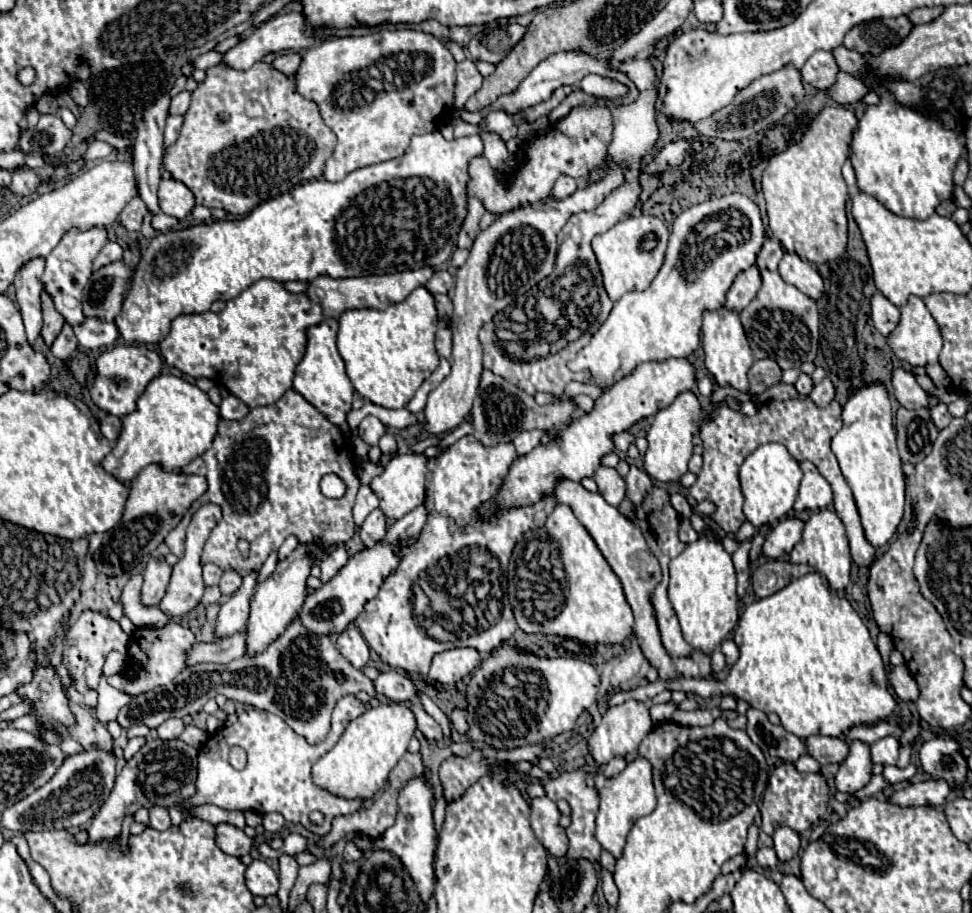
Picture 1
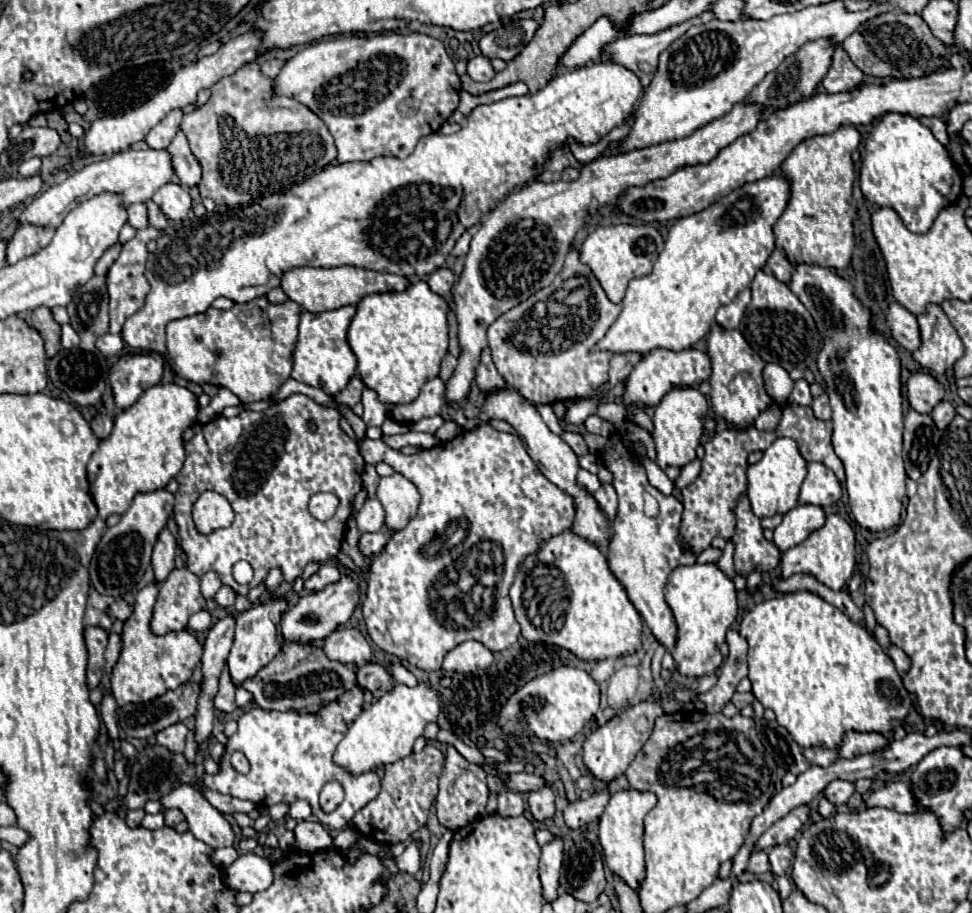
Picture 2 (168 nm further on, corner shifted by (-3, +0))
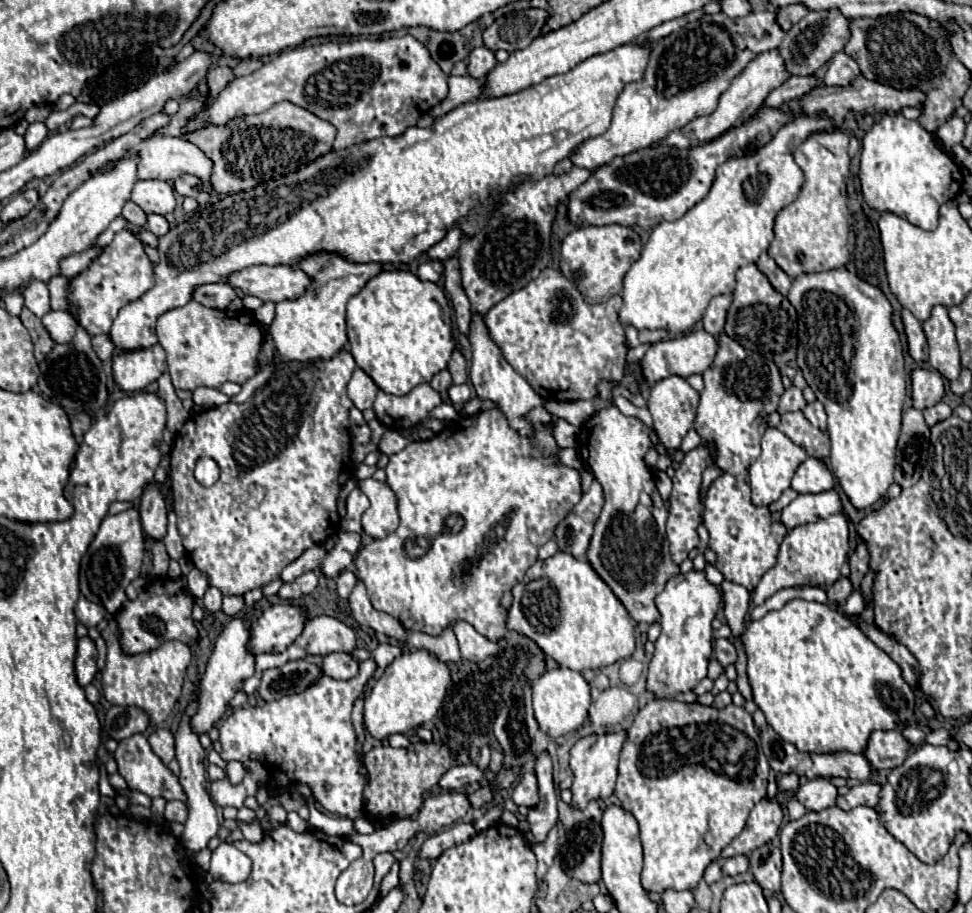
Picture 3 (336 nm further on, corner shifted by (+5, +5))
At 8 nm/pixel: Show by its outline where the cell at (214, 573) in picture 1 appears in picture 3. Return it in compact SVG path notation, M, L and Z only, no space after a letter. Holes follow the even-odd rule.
M192 569L186 579L188 579L188 587L196 599L200 599L206 593L206 589L210 587L206 573L202 573L200 569Z

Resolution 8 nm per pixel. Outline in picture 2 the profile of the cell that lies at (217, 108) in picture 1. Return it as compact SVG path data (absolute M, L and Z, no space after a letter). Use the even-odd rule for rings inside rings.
M254 62L244 64L232 76L226 76L220 82L216 82L212 86L210 100L182 118L182 132L186 134L190 148L204 170L202 182L198 186L200 196L230 208L242 206L246 202L252 202L254 198L274 194L278 190L288 190L292 182L298 184L306 180L308 172L310 176L314 176L318 170L336 160L334 138L328 132L326 124L298 100L274 96L272 78L266 78Z

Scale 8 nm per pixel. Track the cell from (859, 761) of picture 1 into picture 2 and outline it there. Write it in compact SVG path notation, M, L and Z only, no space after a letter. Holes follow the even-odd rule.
M834 780L822 790L824 798L828 798L834 806L842 806L848 802L848 798L854 794L854 784L846 780Z

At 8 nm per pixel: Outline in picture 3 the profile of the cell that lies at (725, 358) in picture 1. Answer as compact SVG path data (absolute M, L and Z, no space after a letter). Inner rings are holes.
M720 333L716 341L716 359L712 367L702 373L704 391L700 393L694 429L701 438L701 444L708 443L710 439L716 443L718 449L714 451L714 463L724 471L724 475L718 477L708 489L704 525L710 531L708 547L718 555L716 569L726 581L754 591L762 575L776 565L778 547L788 533L780 521L778 525L772 523L766 507L754 507L750 503L748 485L748 467L760 453L760 439L766 425L764 417L776 411L784 387L778 367L772 361L744 349L734 339L726 337L726 333Z

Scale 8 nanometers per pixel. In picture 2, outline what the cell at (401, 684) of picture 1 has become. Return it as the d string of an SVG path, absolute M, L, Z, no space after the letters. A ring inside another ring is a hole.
M366 662L358 668L356 672L356 680L358 680L358 686L374 692L378 688L382 690L390 690L390 686L394 684L388 670L380 664L374 664L374 662Z

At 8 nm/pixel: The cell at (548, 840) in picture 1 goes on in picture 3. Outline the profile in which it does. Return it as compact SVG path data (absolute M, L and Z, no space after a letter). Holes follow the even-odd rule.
M524 773L520 783L514 787L514 795L512 795L516 805L526 805L526 807L534 807L538 805L538 783L534 773Z

